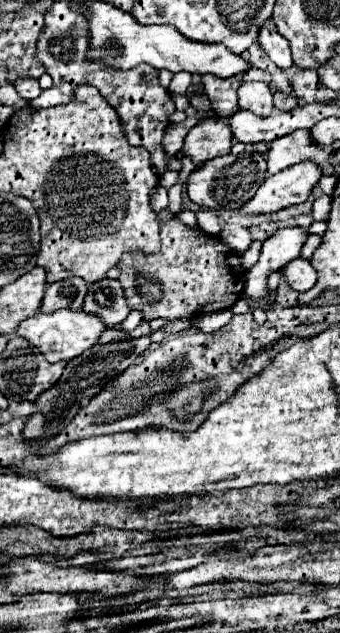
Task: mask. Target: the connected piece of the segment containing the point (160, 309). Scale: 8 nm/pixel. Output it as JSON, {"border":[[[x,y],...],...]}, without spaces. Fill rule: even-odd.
{"border":[[[176,217],[160,225],[160,237],[162,249],[158,253],[124,255],[118,263],[118,267],[122,269],[118,281],[124,287],[130,309],[142,311],[146,321],[152,321],[156,317],[172,321],[180,317],[192,319],[200,313],[228,309],[238,301],[244,291],[246,269],[240,263],[240,255],[232,253],[228,245],[224,245],[218,237],[190,229]],[[188,231],[192,231],[192,235]],[[138,277],[156,279],[160,285],[160,299],[150,301],[148,297],[144,297],[138,287]]]}

